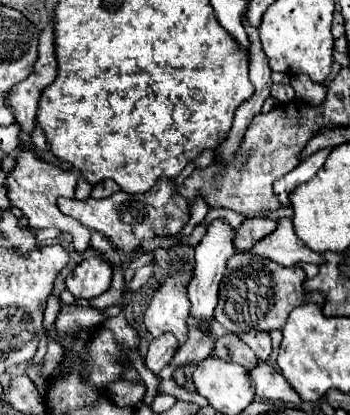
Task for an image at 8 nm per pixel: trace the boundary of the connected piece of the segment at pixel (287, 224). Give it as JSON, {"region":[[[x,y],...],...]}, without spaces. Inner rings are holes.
{"region":[[[281,218],[277,230],[271,232],[269,236],[265,236],[261,242],[257,242],[251,252],[265,256],[265,258],[273,258],[281,266],[293,266],[299,262],[313,262],[313,264],[325,262],[321,254],[309,250],[297,238],[293,222],[289,218]]]}

